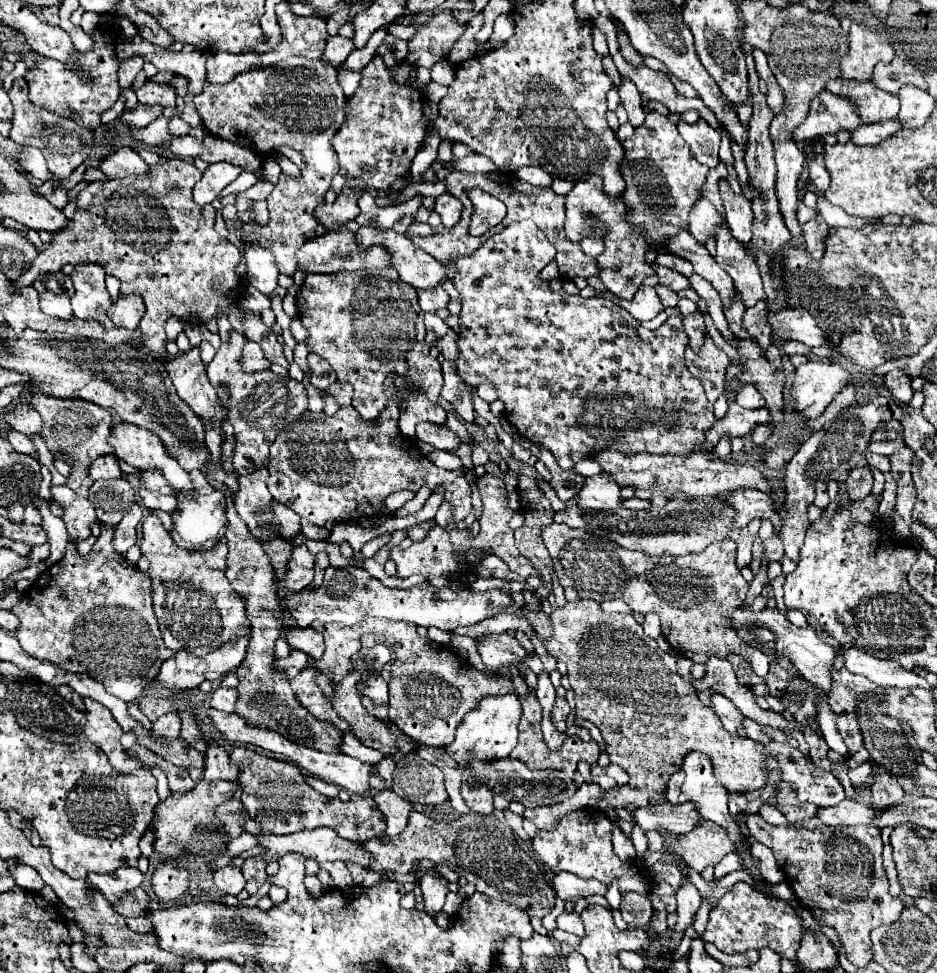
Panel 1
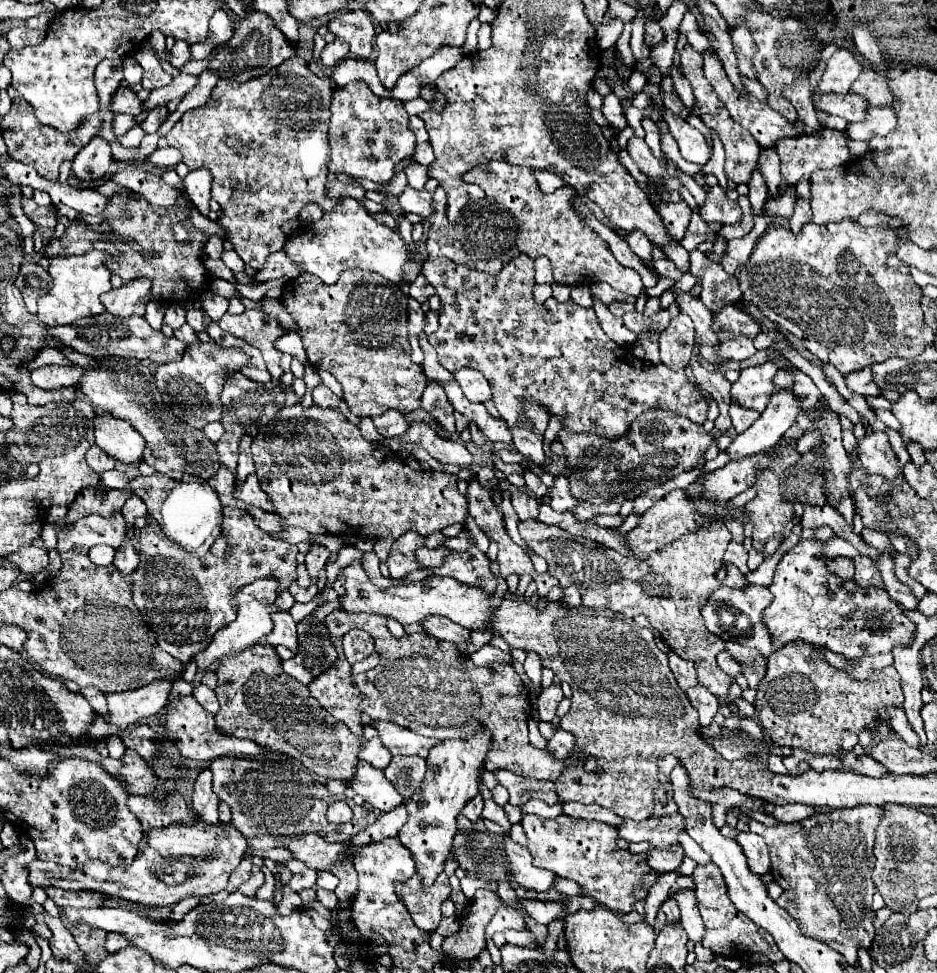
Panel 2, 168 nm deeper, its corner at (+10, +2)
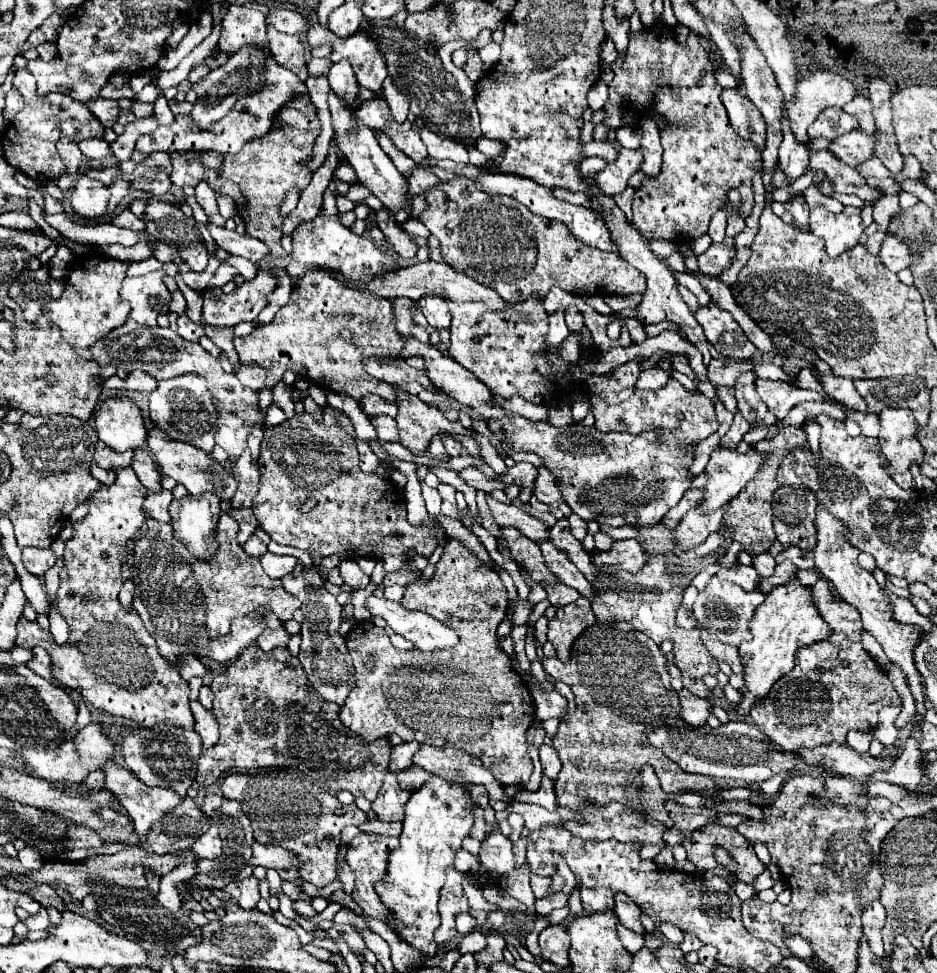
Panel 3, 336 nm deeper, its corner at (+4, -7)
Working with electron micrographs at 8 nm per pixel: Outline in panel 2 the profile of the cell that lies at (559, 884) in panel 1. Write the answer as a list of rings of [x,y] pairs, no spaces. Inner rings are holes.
[[[506,838],[504,850],[510,860],[510,872],[522,888],[536,890],[536,892],[548,892],[554,888],[554,882],[558,876],[544,868],[536,868],[532,864],[532,856],[526,848],[522,848],[516,842],[512,842],[510,838]]]

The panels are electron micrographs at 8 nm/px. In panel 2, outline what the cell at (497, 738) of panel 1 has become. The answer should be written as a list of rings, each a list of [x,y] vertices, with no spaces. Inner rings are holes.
[[[488,728],[476,730],[466,740],[444,740],[436,744],[426,758],[426,776],[420,792],[406,800],[408,822],[398,832],[400,842],[412,852],[416,870],[422,876],[422,884],[428,886],[444,870],[452,838],[456,834],[456,816],[472,796],[478,794],[478,780],[484,772],[484,760],[492,746],[492,732]]]

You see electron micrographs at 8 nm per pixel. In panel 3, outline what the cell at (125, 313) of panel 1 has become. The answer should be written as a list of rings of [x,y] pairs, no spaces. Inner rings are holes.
[[[152,271],[140,277],[126,277],[122,283],[122,299],[130,301],[132,313],[130,319],[156,327],[158,325],[158,315],[168,315],[170,313],[170,291],[164,285],[164,271]]]

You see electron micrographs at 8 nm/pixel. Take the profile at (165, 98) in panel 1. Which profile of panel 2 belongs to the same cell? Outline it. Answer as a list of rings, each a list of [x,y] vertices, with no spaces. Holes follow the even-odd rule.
[[[120,86],[116,90],[116,96],[112,100],[112,112],[118,114],[118,112],[124,112],[124,114],[140,114],[142,112],[142,106],[144,102],[138,98],[138,94],[128,88],[128,86]]]

